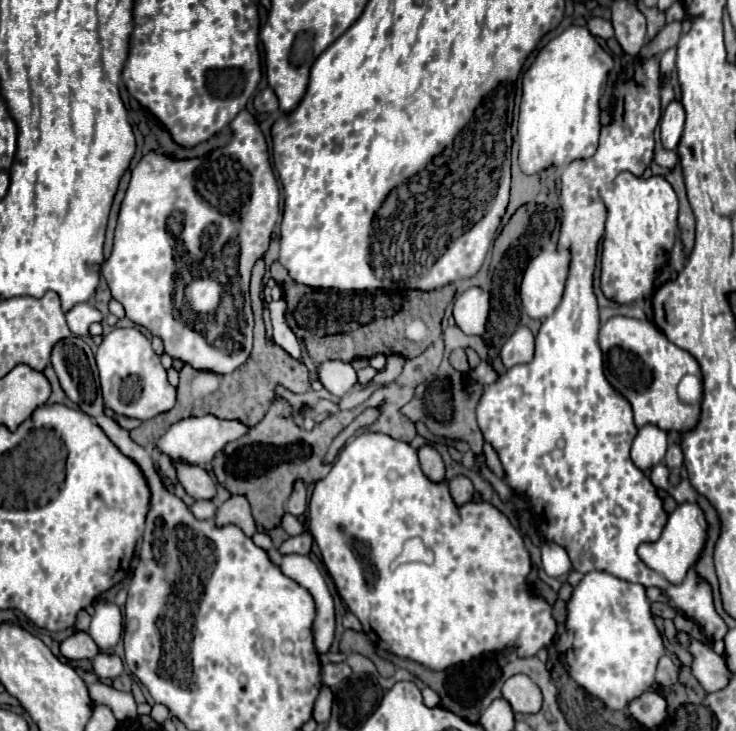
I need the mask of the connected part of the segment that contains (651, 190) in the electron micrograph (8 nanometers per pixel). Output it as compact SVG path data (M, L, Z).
M630 172L618 174L616 180L600 192L600 196L608 208L606 232L604 232L604 244L602 244L602 276L600 276L602 292L610 300L632 304L654 292L656 270L668 260L666 252L672 250L674 236L678 230L678 224L676 224L678 198L672 186L662 176L652 176L646 180L646 178L636 178Z

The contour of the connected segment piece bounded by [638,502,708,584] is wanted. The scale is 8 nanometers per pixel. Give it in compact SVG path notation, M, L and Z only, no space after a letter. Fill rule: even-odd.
M684 502L684 504L676 506L676 510L668 516L662 536L656 542L640 544L638 556L642 558L642 562L648 568L652 568L660 576L664 576L668 582L680 584L680 582L684 582L688 570L694 568L696 562L700 560L706 538L708 538L708 520L704 516L704 510L696 502Z

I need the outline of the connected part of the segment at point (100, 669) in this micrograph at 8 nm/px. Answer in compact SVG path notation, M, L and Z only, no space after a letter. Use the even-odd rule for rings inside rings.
M100 652L92 660L92 666L94 666L96 676L104 678L104 680L112 680L112 678L122 674L122 660L116 654L110 654L110 652Z

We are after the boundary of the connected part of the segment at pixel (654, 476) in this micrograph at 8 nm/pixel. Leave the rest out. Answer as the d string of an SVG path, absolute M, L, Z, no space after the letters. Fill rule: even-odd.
M656 464L656 466L652 468L652 474L650 474L652 484L654 484L656 488L666 490L666 488L668 488L668 472L670 472L670 470L668 470L664 464Z

